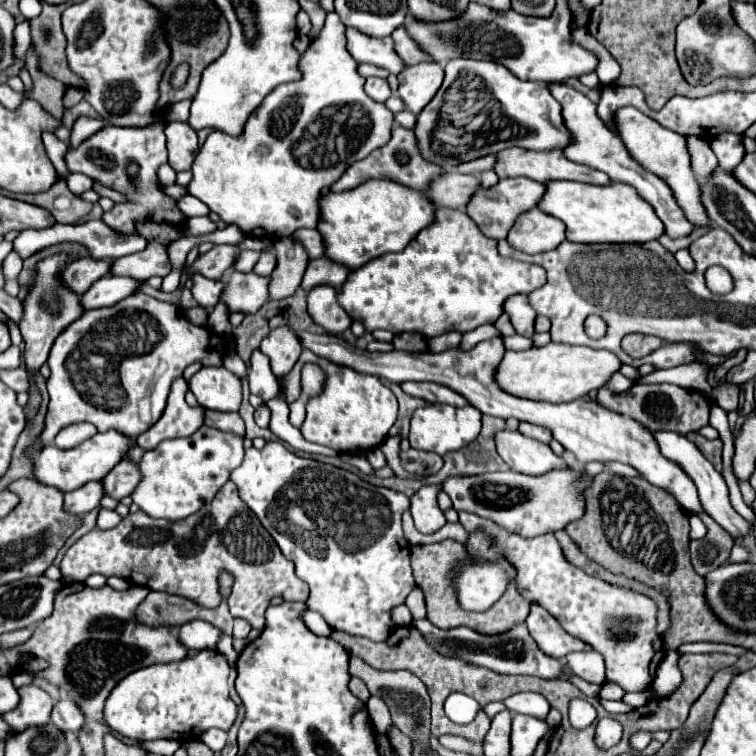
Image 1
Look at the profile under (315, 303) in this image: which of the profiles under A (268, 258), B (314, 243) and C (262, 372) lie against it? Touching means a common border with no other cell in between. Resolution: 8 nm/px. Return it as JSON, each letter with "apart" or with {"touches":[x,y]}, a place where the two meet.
{"A":"apart","B":"apart","C":"apart"}

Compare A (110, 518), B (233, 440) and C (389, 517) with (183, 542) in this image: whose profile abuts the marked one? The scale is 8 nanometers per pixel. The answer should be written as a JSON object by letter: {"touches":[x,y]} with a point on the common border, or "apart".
{"A":{"touches":[111,527]},"B":{"touches":[185,517]},"C":{"touches":[272,538]}}

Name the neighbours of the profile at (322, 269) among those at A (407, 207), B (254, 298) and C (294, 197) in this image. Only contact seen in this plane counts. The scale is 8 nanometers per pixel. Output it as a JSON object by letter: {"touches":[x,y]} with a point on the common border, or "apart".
{"A":{"touches":[337,262]},"B":"apart","C":"apart"}

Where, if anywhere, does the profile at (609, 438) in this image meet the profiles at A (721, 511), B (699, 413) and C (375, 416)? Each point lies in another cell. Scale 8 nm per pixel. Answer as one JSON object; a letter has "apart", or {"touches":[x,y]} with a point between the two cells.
{"A":{"touches":[681,468]},"B":{"touches":[621,414]},"C":{"touches":[342,365]}}

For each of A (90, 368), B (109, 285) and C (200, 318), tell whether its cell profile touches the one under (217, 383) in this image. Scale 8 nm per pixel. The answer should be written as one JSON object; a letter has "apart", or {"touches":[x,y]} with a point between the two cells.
{"A":{"touches":[212,365]},"B":"apart","C":"apart"}

